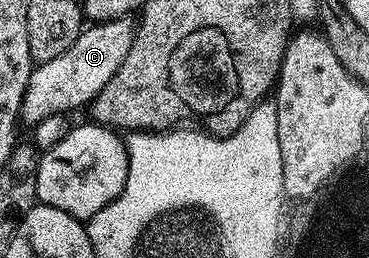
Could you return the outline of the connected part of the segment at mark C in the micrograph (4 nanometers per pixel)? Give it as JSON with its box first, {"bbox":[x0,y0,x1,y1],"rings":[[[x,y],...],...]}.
{"bbox":[23,17,137,124],"rings":[[[127,17],[89,25],[80,31],[78,40],[74,40],[74,44],[70,44],[62,56],[54,56],[54,60],[39,63],[32,71],[23,100],[23,121],[35,124],[46,116],[68,114],[79,106],[87,107],[95,102],[98,92],[110,84],[130,52],[137,31],[132,22],[133,19]]]}

